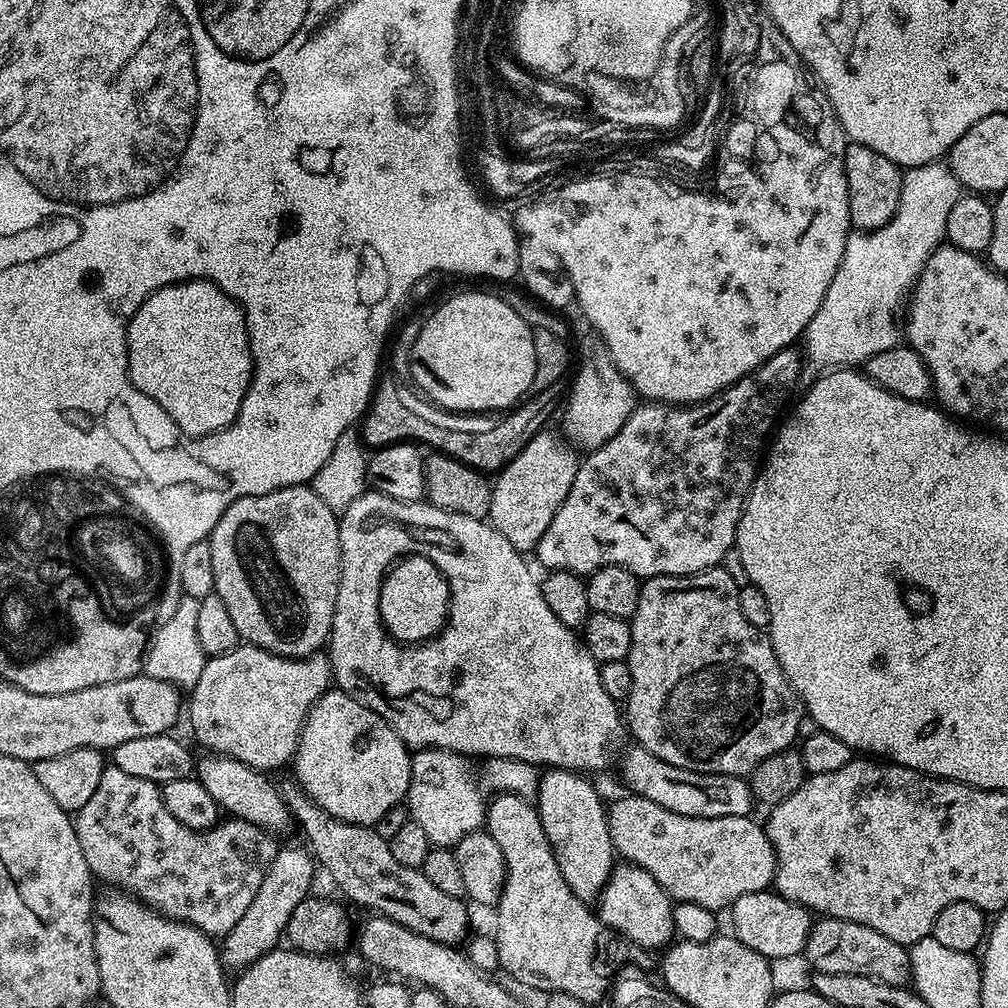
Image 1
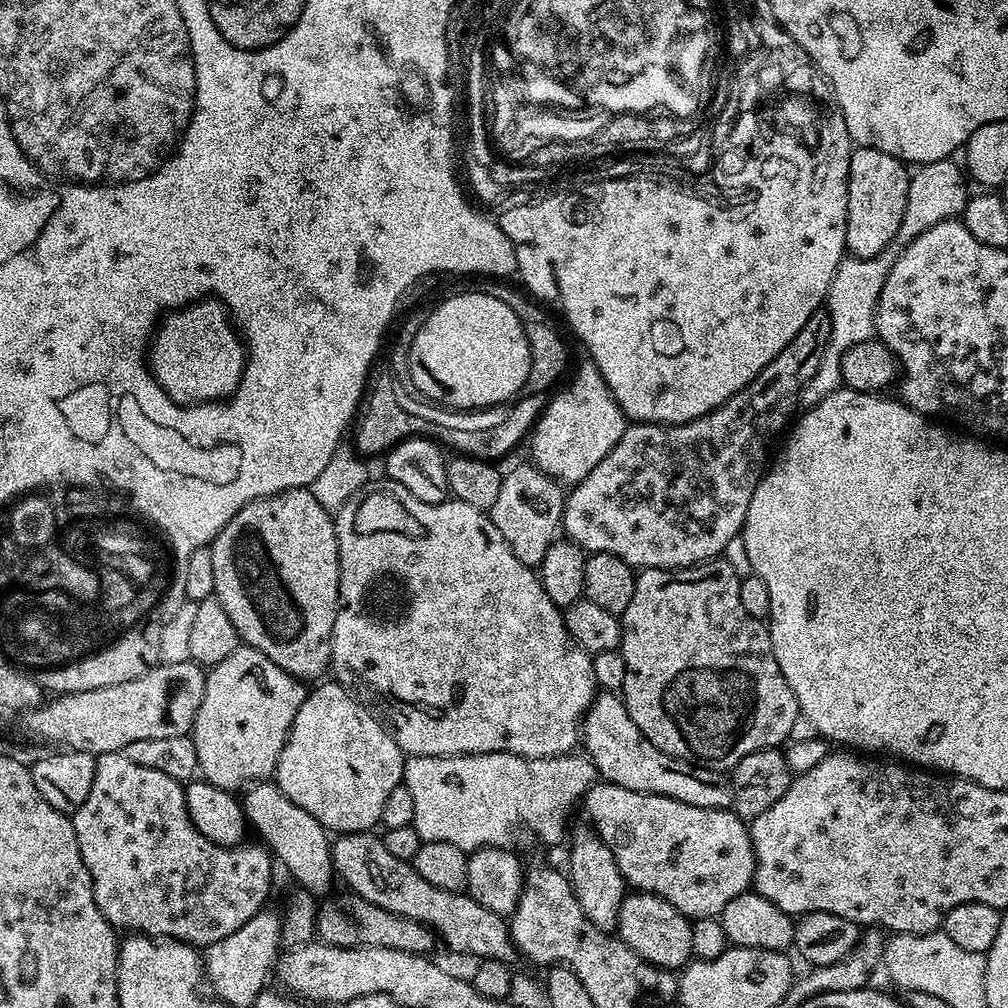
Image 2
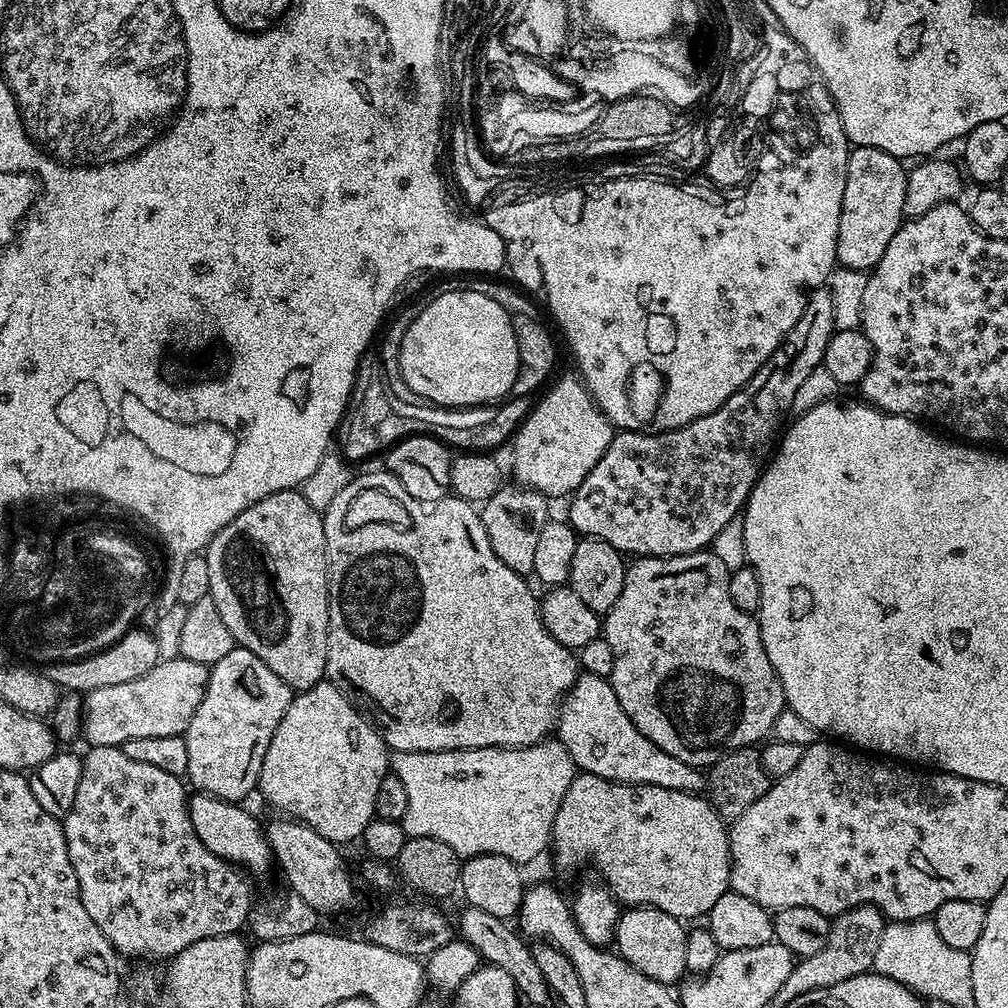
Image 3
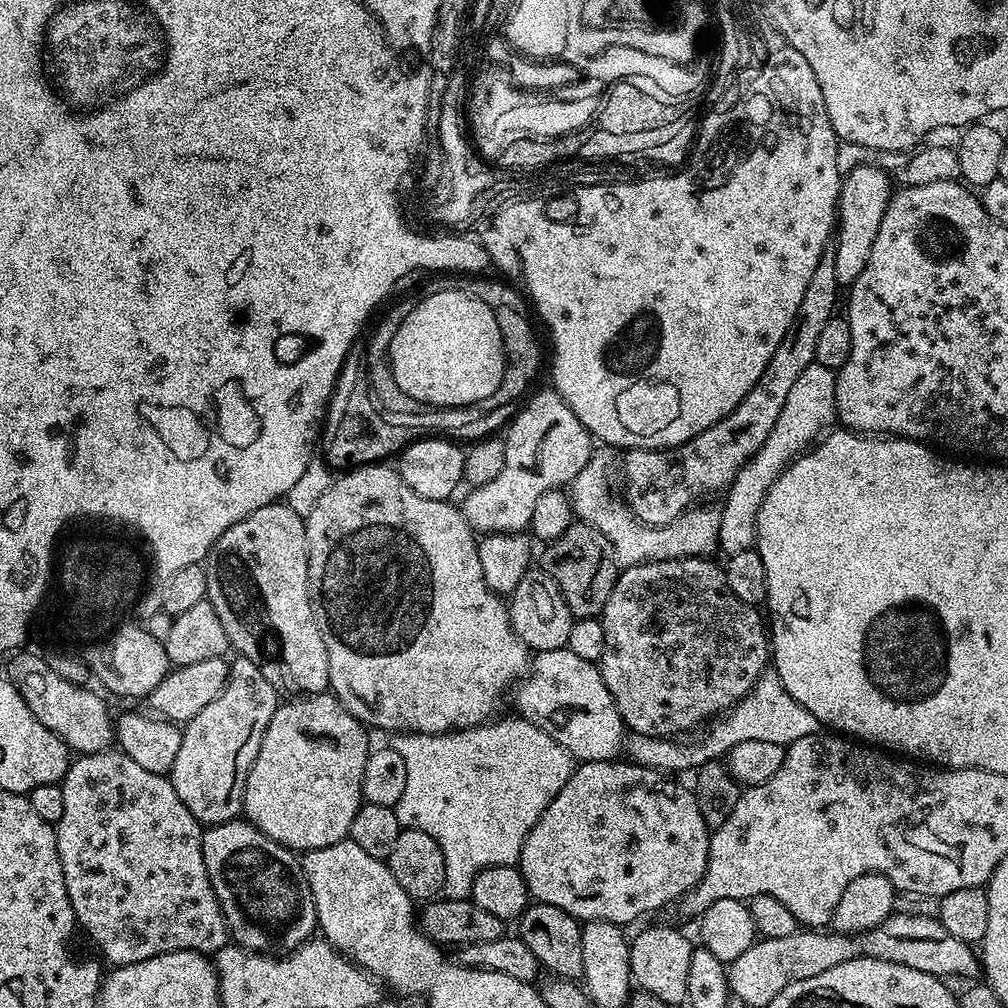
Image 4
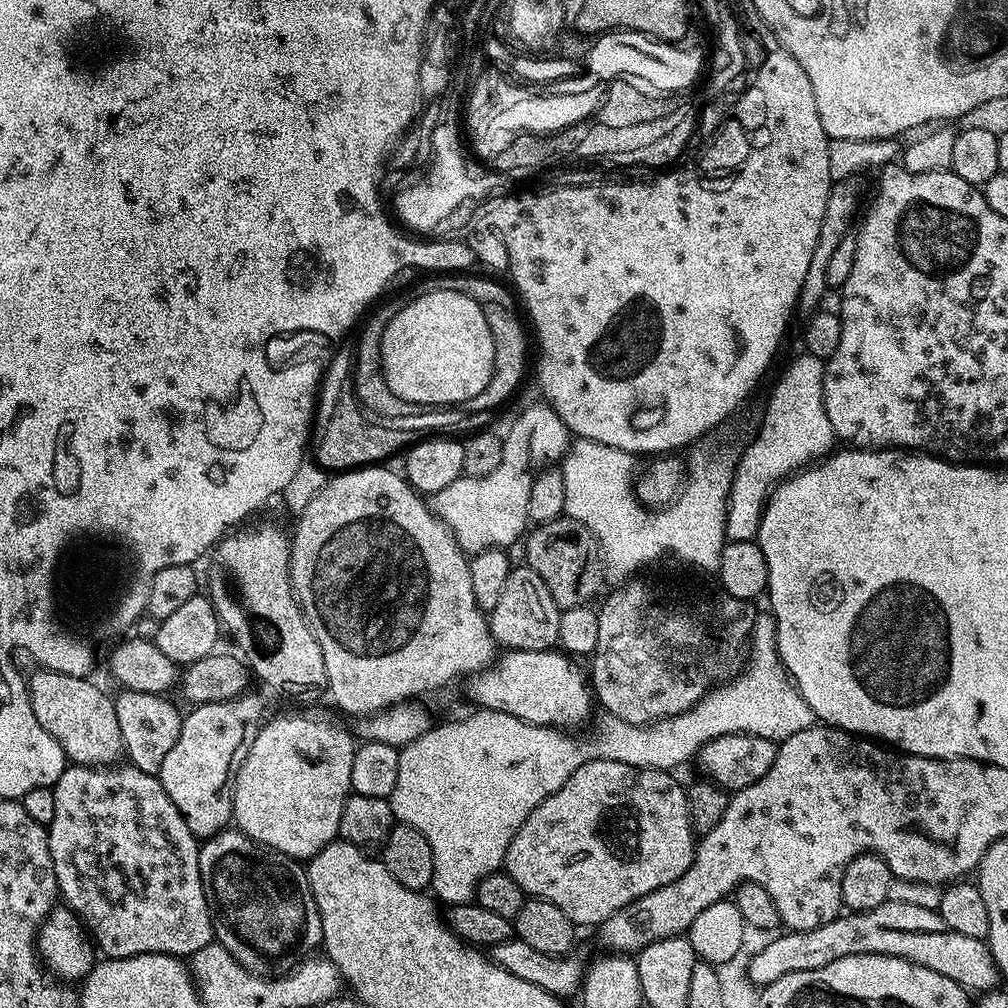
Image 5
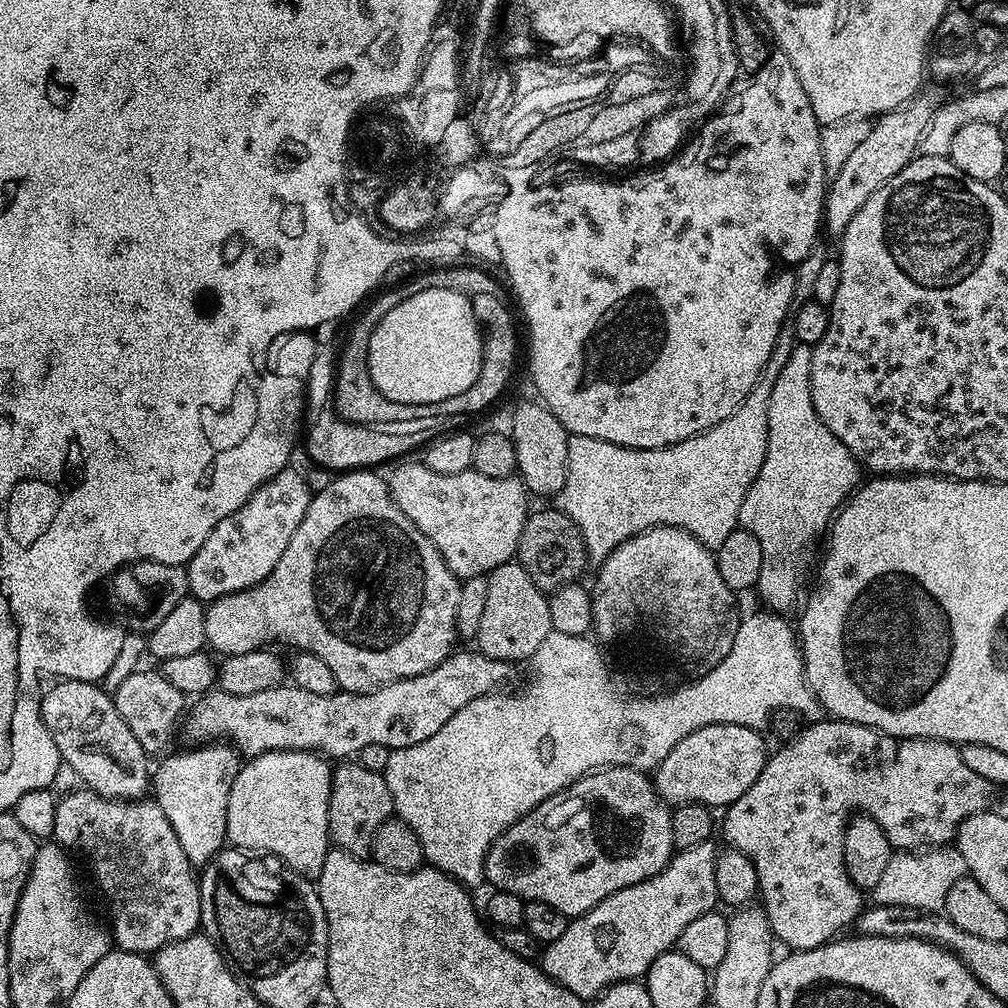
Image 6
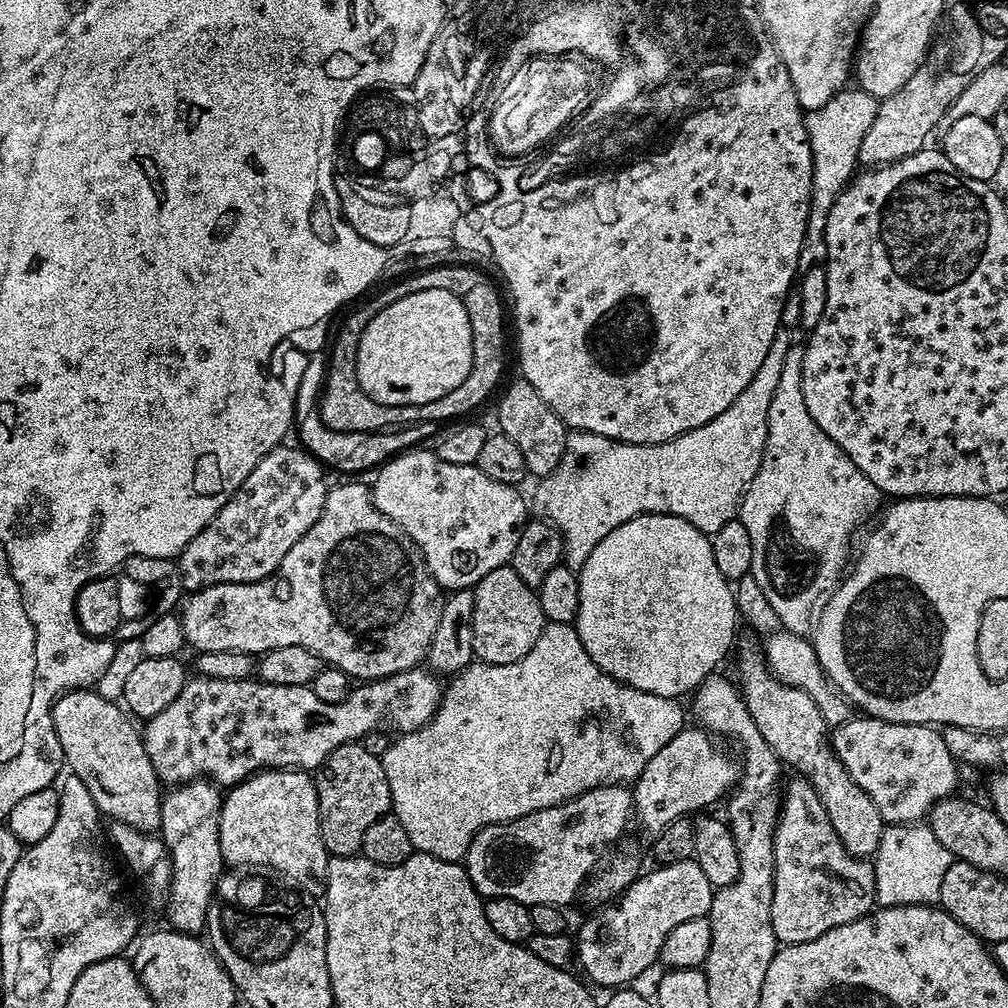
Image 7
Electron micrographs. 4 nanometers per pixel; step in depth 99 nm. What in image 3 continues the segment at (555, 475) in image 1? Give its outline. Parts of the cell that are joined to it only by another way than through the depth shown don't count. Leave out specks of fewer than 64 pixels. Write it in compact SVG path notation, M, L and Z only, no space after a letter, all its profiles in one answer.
M522 486L501 487L489 500L483 501L482 515L486 534L494 554L522 577L527 577L534 569L534 553L538 546L540 527L550 518L549 501L541 492L527 490Z

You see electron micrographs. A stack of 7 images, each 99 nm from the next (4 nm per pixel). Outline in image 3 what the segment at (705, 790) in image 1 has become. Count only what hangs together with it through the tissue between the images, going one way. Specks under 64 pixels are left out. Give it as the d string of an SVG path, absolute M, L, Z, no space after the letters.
M589 672L579 675L563 697L559 712L554 724L555 739L568 751L573 765L581 773L617 780L619 784L658 784L693 794L705 791L705 773L666 754L641 734L634 722L630 722L626 710L622 710L618 694L614 694L605 677Z

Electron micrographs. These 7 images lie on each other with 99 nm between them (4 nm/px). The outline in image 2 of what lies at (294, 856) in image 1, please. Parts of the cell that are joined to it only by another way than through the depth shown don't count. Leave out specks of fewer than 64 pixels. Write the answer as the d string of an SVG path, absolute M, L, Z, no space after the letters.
M261 910L246 922L246 926L238 926L234 934L222 938L218 942L207 945L206 976L217 987L215 995L227 1001L230 1006L244 1004L250 1006L256 997L265 989L264 979L276 960L276 951L281 951L280 928L282 916L278 911Z

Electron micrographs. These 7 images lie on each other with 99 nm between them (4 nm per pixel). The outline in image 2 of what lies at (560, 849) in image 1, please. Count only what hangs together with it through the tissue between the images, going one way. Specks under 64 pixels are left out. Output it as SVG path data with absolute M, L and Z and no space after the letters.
M595 831L573 834L572 845L568 848L566 875L572 885L572 893L578 898L578 906L582 906L582 914L586 914L590 923L605 930L615 929L620 903L625 898L626 881L618 870L610 846L606 846L604 839Z

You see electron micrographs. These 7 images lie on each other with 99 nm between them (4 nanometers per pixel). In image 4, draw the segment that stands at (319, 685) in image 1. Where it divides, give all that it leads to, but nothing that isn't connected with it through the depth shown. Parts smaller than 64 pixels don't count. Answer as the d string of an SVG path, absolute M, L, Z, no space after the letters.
M243 658L231 661L224 688L183 729L182 746L178 746L178 758L170 779L178 798L190 810L201 825L217 824L237 819L244 810L244 791L248 772L258 758L266 726L274 718L278 706L278 690L266 678L254 662Z

